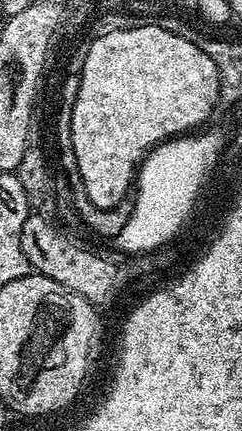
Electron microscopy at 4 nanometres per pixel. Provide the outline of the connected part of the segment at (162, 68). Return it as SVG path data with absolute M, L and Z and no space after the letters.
M141 25L136 31L126 31L124 35L107 35L99 38L99 43L96 43L91 51L91 59L86 59L84 62L75 104L71 106L71 140L73 141L73 153L77 157L75 168L79 171L78 182L89 193L89 201L93 201L93 205L97 205L97 209L113 209L122 199L128 198L137 179L137 168L147 158L151 148L167 142L168 139L174 139L184 133L191 133L202 128L206 124L203 122L210 117L215 103L219 102L217 65L213 65L213 61L209 61L209 57L205 57L205 53L201 53L201 49L197 49L195 41L186 39L181 33L161 31L155 25L151 25L151 27Z

